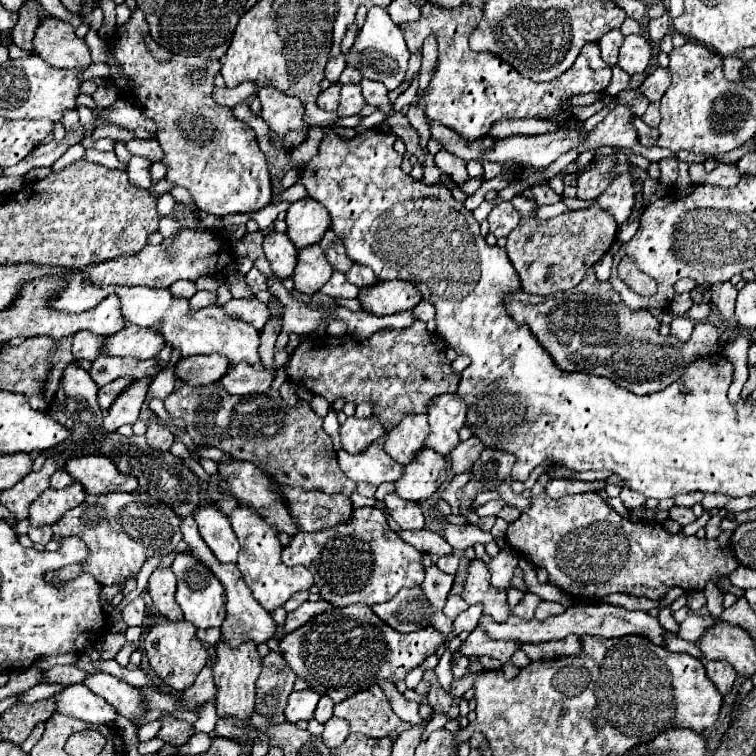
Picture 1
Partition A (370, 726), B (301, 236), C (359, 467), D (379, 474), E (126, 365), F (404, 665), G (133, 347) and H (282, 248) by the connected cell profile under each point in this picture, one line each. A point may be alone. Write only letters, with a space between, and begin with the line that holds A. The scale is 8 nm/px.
A
B
C D
E
F
G
H

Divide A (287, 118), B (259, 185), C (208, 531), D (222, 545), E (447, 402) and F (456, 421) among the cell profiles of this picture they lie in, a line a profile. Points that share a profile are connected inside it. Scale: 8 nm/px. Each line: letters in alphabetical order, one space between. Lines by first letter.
A
B
C D
E F

